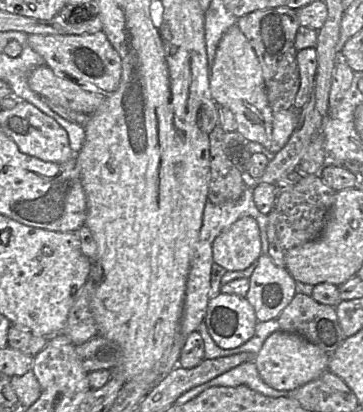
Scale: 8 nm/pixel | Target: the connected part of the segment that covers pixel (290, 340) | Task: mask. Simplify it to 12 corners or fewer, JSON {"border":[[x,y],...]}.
{"border":[[278,330],[254,363],[261,379],[291,391],[328,371],[330,353]]}

